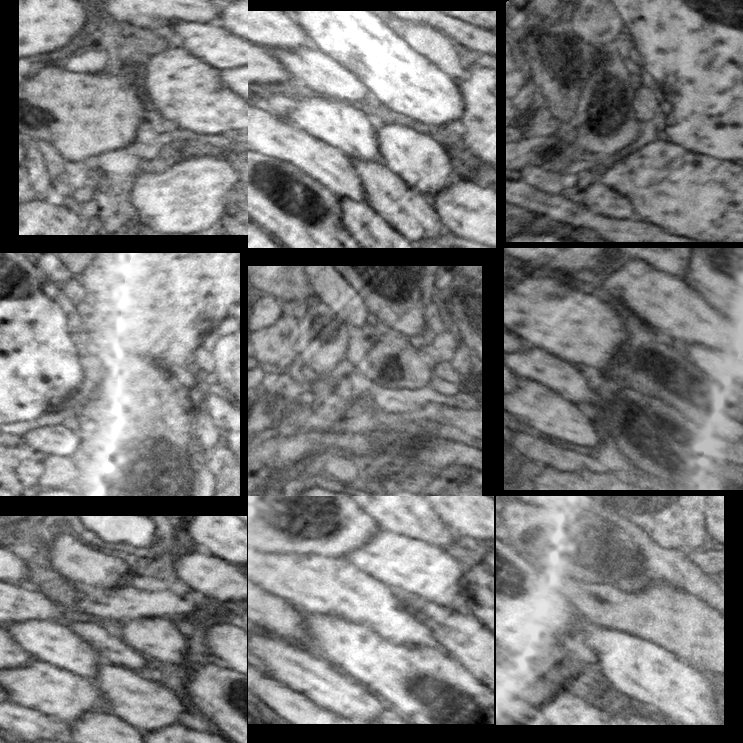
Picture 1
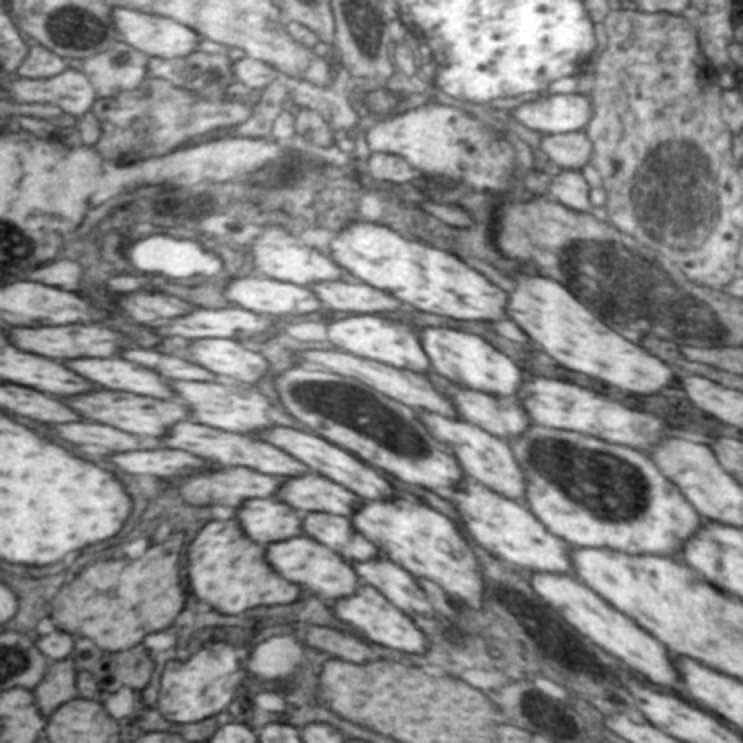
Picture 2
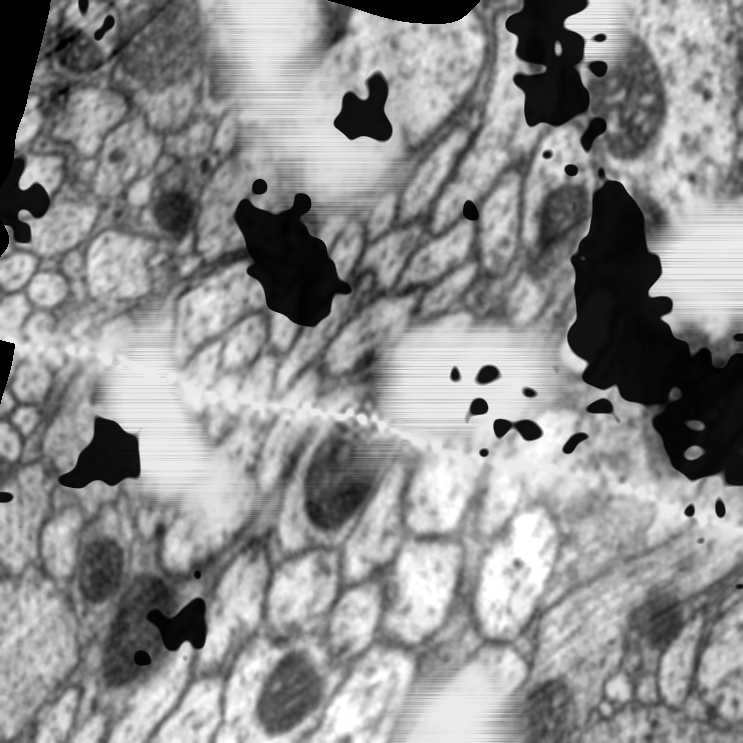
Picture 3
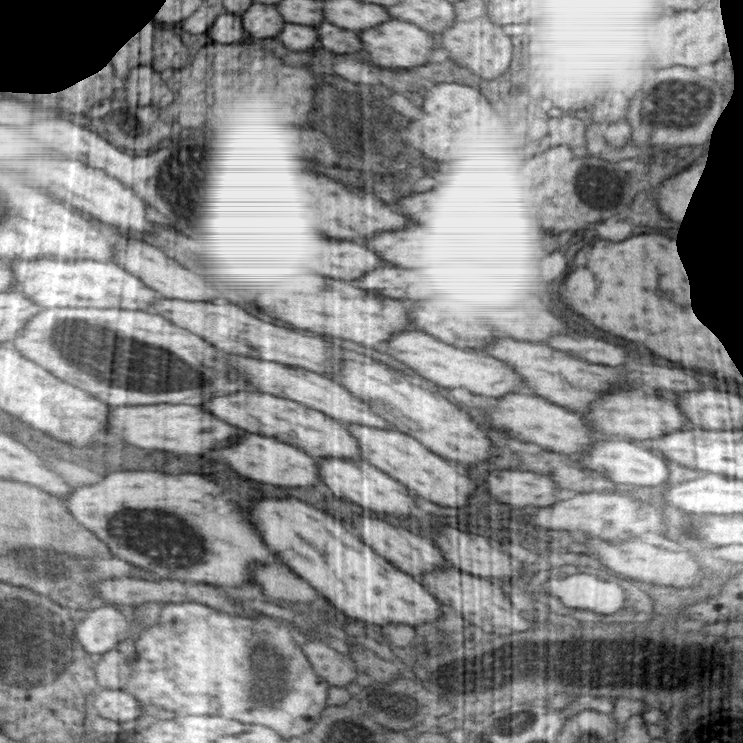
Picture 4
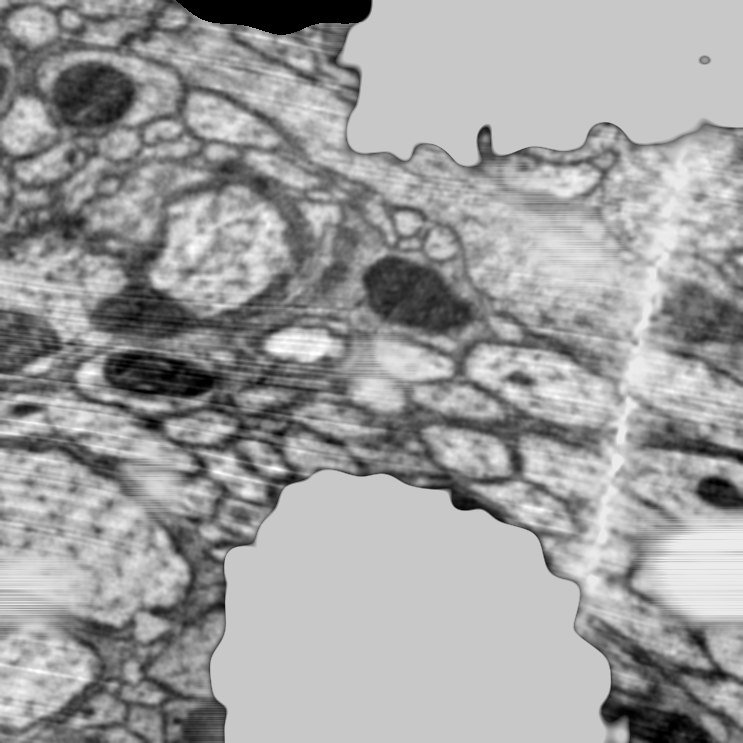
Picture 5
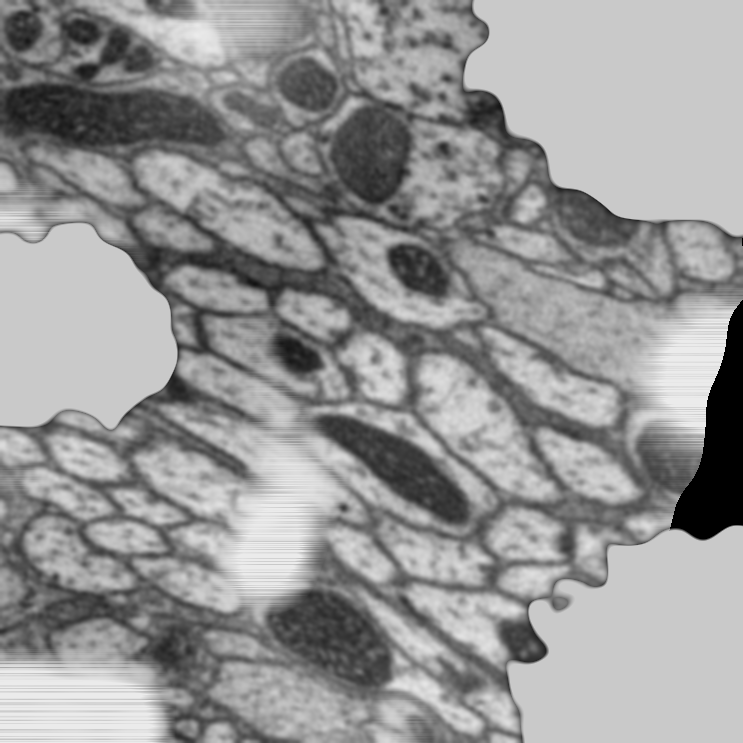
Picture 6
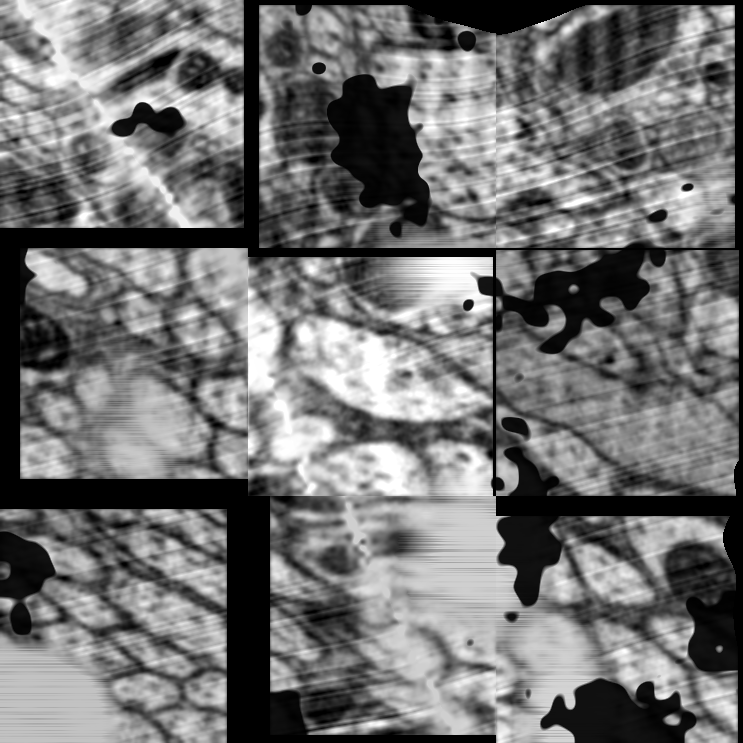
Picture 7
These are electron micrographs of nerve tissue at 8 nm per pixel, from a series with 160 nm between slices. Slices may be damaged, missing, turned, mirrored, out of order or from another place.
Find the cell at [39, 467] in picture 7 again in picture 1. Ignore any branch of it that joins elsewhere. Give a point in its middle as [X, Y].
[150, 705]

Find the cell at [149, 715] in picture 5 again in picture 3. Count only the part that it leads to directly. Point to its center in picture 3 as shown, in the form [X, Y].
[193, 139]

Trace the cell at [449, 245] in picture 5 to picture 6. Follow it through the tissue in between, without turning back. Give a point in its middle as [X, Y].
[299, 148]

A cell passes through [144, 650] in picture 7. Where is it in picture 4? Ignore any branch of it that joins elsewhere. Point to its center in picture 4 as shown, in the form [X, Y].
[392, 282]

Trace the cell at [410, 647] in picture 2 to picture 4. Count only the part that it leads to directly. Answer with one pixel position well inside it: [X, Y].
[346, 214]

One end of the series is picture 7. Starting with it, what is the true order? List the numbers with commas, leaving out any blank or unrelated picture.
7, 6, 4, 1, 2, 3, 5

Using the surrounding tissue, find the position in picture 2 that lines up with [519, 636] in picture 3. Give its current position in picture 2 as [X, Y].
[526, 300]

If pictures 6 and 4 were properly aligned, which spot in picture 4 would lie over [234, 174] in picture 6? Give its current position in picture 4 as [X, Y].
[389, 629]

